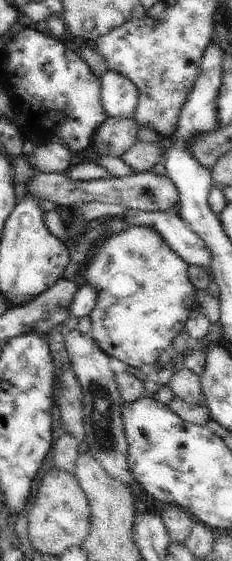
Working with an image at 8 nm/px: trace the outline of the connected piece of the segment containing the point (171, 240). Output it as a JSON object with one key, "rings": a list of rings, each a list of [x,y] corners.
{"rings":[[[127,209],[123,219],[129,226],[149,226],[159,230],[163,240],[177,252],[177,256],[185,260],[189,267],[191,265],[207,267],[211,264],[209,248],[189,228],[178,212],[169,214],[167,211],[145,212]]]}

